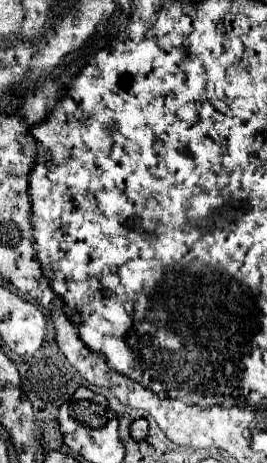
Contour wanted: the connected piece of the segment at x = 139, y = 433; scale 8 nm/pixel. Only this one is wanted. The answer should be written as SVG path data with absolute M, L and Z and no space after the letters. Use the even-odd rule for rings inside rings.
M135 419L133 423L131 423L131 437L135 439L135 441L141 441L141 439L145 439L147 437L147 419Z

